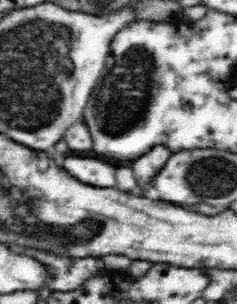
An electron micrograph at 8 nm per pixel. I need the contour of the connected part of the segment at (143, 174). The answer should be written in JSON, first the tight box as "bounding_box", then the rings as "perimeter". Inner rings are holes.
{"bounding_box":[133,146,172,196],"perimeter":[[[156,146],[151,148],[151,152],[147,152],[145,156],[137,158],[133,162],[133,172],[138,186],[144,190],[144,195],[154,196],[152,178],[153,174],[157,174],[162,166],[165,166],[172,153],[165,146]]]}

